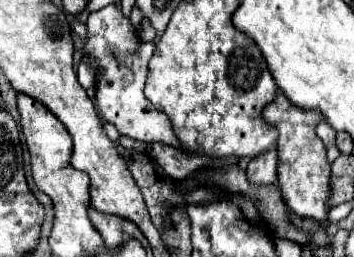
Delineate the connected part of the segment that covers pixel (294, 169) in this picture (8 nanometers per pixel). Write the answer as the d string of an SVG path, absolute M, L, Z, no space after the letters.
M277 95L265 109L263 121L277 129L277 153L279 153L279 185L285 199L285 205L299 217L313 217L319 219L321 227L327 225L327 175L329 165L325 159L323 141L317 137L315 129L317 123L323 121L321 111L299 111L295 105L289 103L285 95Z

